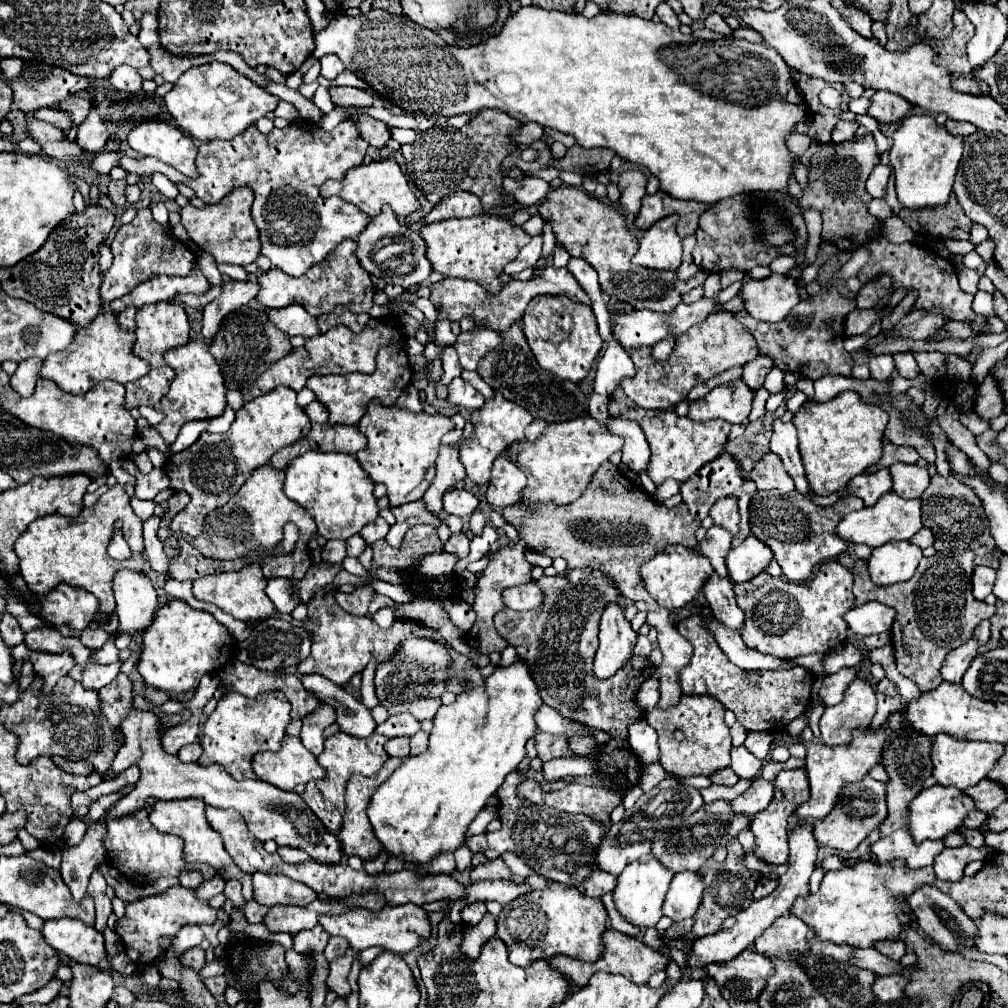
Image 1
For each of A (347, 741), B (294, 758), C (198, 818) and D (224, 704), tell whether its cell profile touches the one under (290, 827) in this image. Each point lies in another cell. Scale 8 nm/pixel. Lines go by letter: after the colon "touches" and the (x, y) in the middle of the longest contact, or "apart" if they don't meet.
A: touches (316, 816)
B: touches (274, 785)
C: touches (180, 798)
D: touches (226, 771)

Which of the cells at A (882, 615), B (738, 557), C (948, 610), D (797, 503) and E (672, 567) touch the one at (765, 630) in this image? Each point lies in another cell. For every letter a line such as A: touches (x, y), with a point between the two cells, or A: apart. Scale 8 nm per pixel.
A: touches (845, 620)
B: touches (750, 578)
C: touches (852, 586)
D: touches (811, 577)
E: apart

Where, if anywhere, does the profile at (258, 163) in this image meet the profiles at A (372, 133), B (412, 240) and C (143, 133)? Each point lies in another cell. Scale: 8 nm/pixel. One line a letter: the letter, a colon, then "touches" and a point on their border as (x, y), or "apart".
A: touches (358, 132)
B: touches (363, 229)
C: touches (176, 168)

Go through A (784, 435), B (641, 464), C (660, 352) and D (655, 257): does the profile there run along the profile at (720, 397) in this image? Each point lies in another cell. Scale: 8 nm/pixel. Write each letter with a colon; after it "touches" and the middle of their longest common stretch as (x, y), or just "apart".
A: apart
B: apart
C: apart
D: apart

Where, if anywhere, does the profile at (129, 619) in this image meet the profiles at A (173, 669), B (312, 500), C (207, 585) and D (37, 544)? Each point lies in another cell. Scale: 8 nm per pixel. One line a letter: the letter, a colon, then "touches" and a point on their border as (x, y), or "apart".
A: touches (151, 621)
B: apart
C: apart
D: touches (113, 579)

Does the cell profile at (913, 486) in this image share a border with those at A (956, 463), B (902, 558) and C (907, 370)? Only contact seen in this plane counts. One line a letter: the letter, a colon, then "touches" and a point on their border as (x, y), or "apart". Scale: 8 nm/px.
A: apart
B: apart
C: apart

